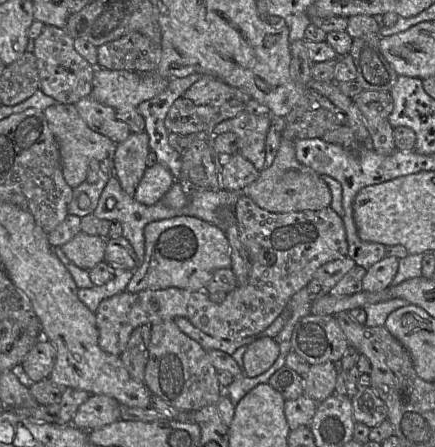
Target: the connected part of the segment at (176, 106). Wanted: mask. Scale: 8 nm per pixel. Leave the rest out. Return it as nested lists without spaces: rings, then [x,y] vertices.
[[[203,76],[192,84],[170,107],[164,124],[169,133],[180,135],[210,133],[224,120],[234,118],[245,112],[246,104],[252,98],[249,94],[212,77]]]

